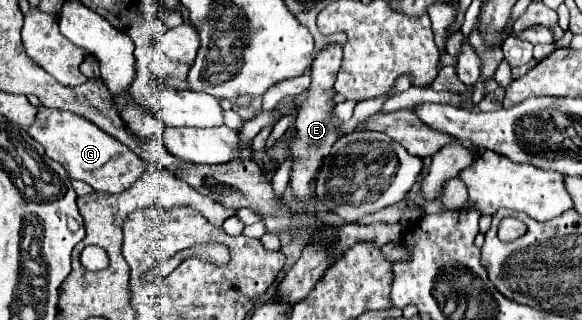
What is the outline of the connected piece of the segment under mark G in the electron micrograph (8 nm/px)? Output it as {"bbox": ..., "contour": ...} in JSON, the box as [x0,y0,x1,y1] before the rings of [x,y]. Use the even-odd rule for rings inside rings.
{"bbox":[29,106,145,194],"contour":[[[41,106],[35,124],[29,128],[29,134],[45,148],[49,158],[59,162],[67,170],[71,178],[87,182],[97,192],[109,192],[109,194],[123,192],[145,170],[145,162],[133,150],[129,150],[125,144],[117,142],[113,136],[93,126],[93,122],[79,118],[77,114],[71,112],[49,110]]]}

